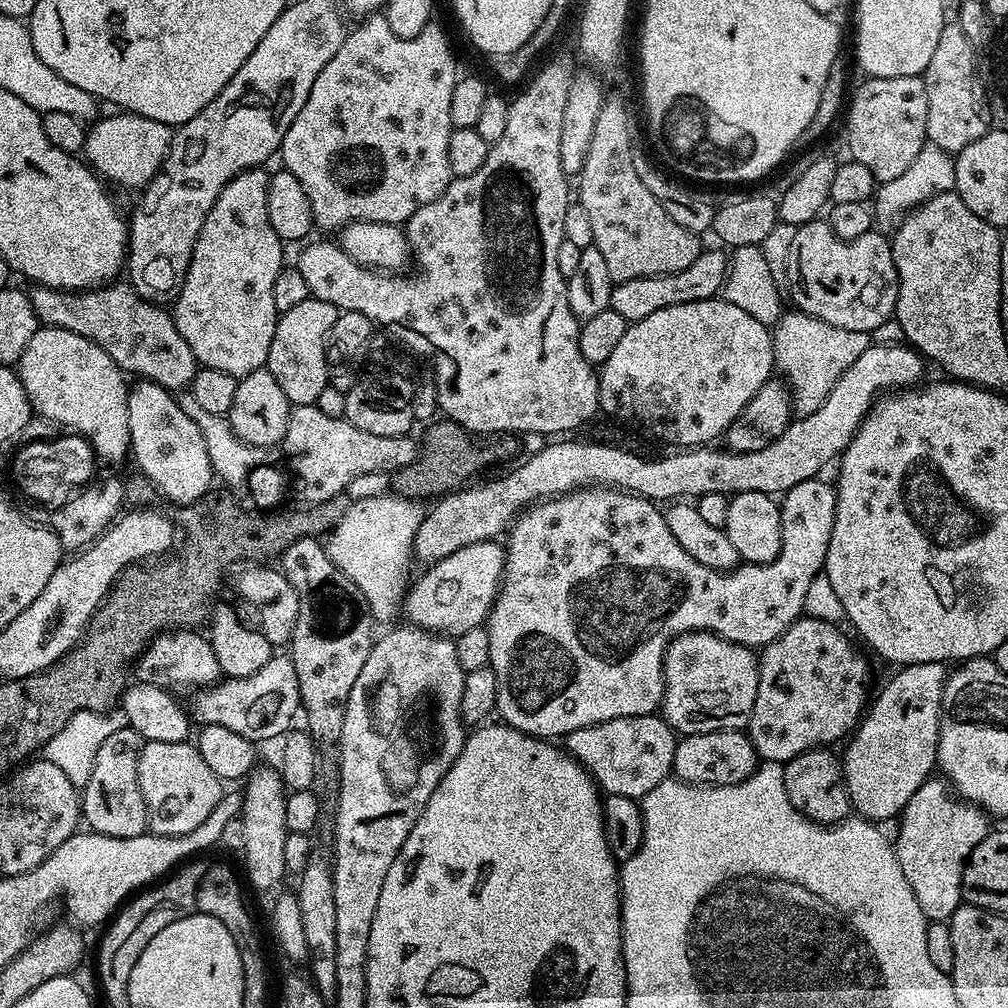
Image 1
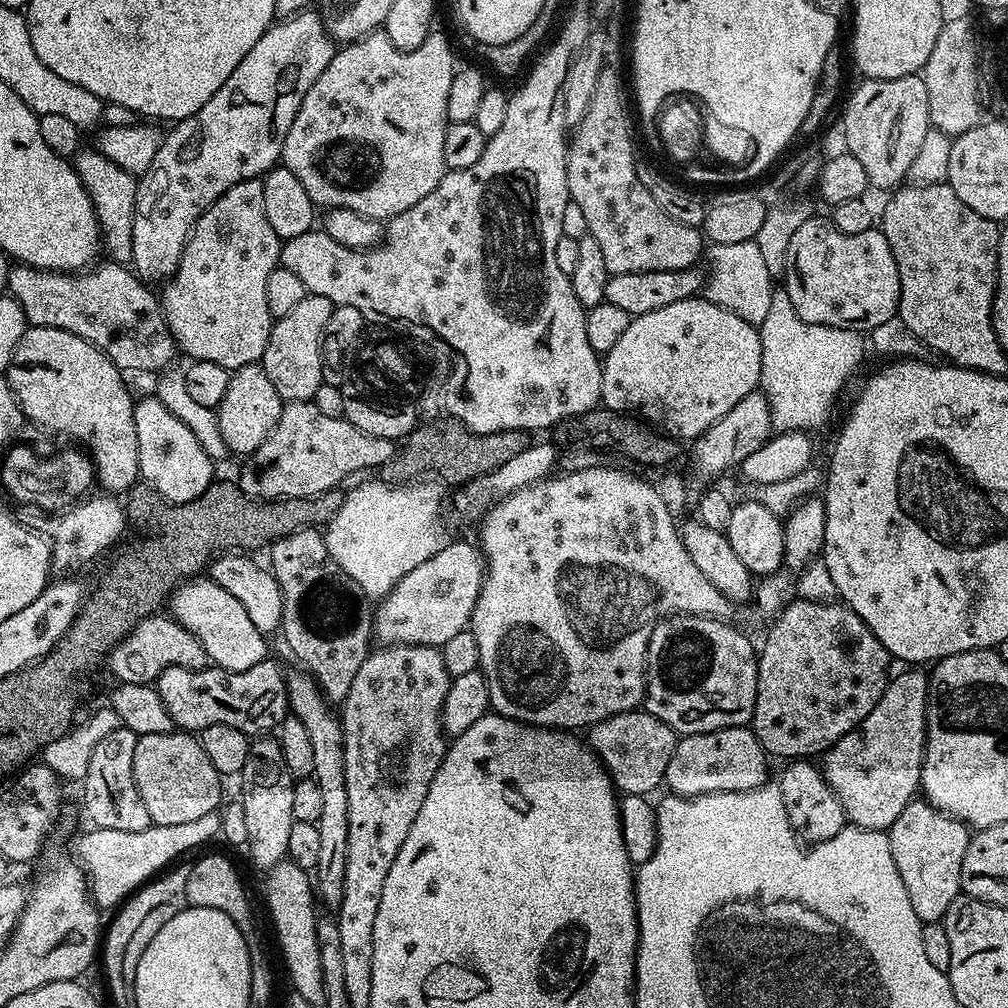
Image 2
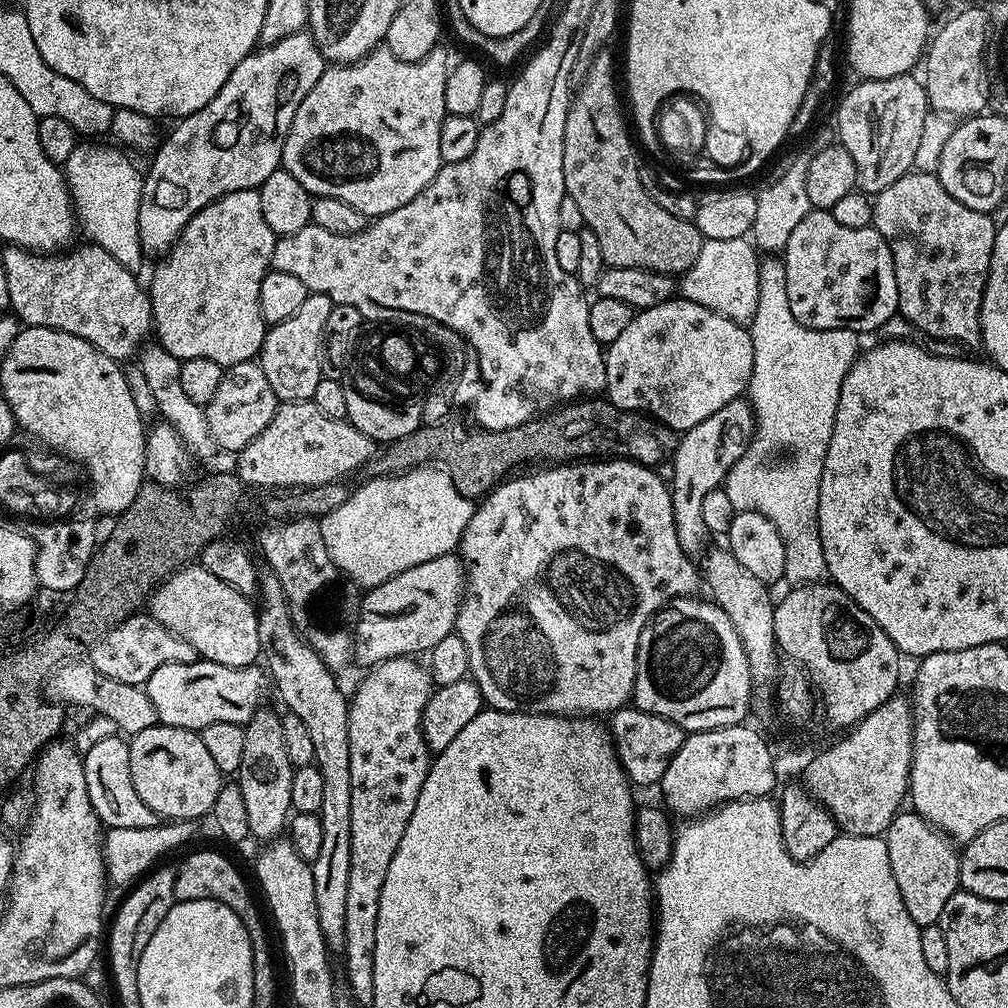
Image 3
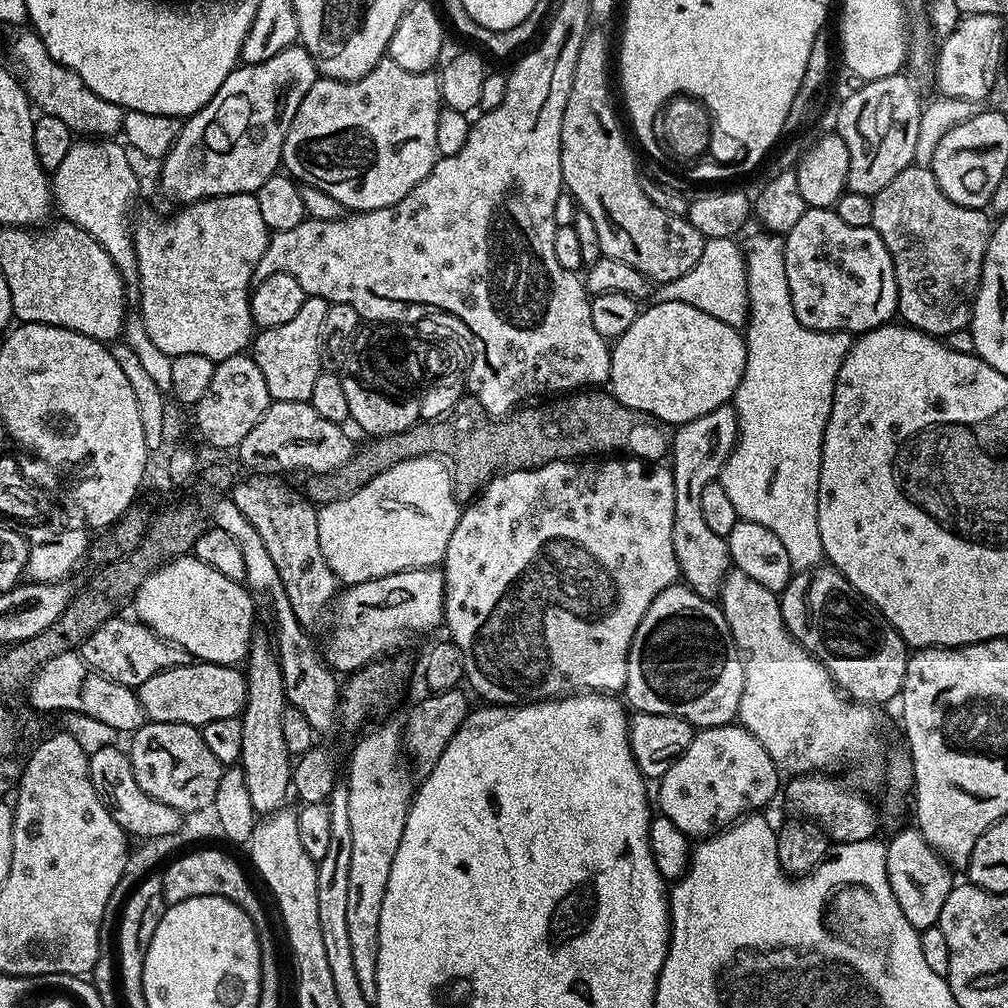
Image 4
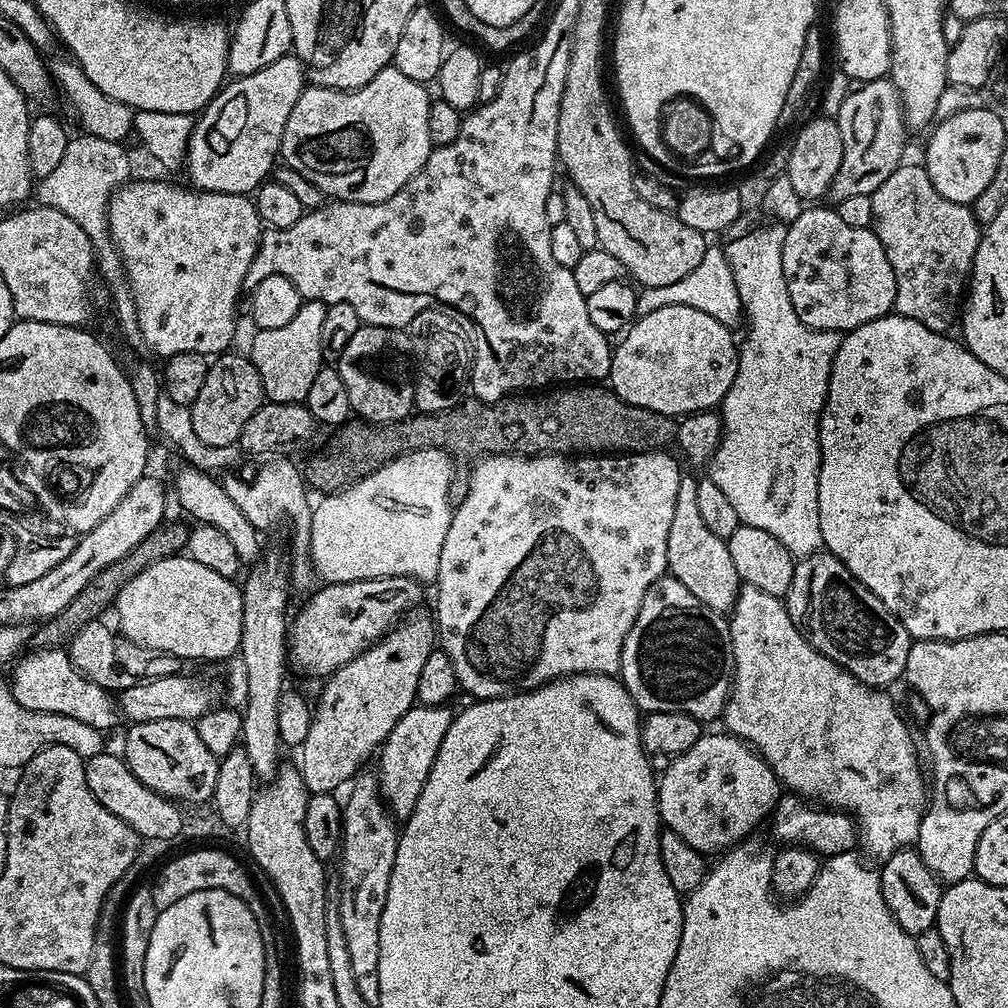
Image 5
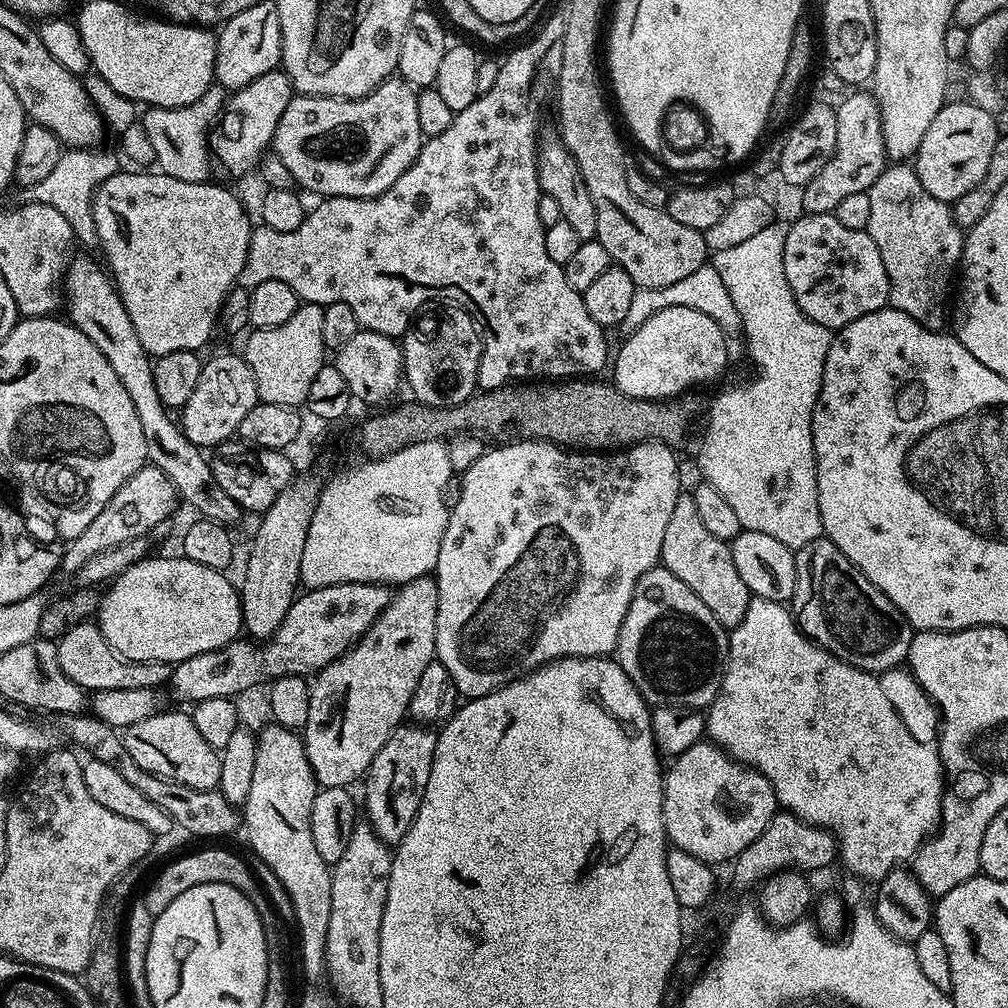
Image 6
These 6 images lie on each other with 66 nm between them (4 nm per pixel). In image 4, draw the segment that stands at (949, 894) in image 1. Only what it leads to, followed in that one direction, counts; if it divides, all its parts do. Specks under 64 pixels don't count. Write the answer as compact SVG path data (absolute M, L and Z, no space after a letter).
M909 826L900 832L892 841L887 841L884 849L886 854L886 878L890 878L890 890L894 890L894 898L898 898L906 922L918 930L937 927L940 923L942 906L946 906L949 894L947 887L936 889L932 879L936 871L942 868L942 861L924 841L924 836L915 827Z

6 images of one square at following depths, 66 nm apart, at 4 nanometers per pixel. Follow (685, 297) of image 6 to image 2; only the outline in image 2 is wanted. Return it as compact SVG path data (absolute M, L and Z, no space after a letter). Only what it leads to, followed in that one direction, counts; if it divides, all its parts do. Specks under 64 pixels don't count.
M753 240L746 242L732 242L722 244L712 244L706 252L706 260L710 270L707 269L705 277L704 296L712 304L722 306L731 313L738 314L743 321L750 322L752 325L759 327L766 320L770 312L770 302L774 294L774 278L769 274L768 269L763 261L761 251Z

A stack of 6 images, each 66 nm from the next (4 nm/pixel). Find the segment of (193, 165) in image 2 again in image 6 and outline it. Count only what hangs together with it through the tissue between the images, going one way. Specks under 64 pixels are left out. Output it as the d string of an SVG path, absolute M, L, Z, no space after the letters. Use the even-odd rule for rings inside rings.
M277 70L270 74L262 74L262 78L254 78L250 86L235 89L227 97L220 113L208 137L208 146L211 151L211 159L221 164L232 176L240 176L243 172L248 172L259 165L263 156L272 148L272 139L278 130L278 118L282 118L282 110L294 95L294 89L290 78L283 70ZM236 108L241 108L248 115L248 121L236 120L232 128L228 123L232 120Z

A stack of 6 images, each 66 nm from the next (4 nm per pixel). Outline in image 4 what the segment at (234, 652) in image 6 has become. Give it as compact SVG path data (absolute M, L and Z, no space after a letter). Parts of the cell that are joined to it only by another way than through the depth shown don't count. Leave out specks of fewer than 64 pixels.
M439 567L411 568L386 574L370 582L347 585L335 597L328 641L324 650L322 646L322 656L328 667L337 673L351 674L395 653L392 652L395 648L406 647L411 640L434 631L436 627L439 629L443 623L444 574Z

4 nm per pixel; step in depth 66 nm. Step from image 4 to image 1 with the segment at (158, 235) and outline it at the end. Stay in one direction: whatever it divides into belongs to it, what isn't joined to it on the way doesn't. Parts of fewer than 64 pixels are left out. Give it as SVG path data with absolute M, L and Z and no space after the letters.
M263 167L246 170L234 177L222 194L218 194L214 206L210 206L210 214L206 214L206 222L202 222L186 278L171 309L178 334L182 334L190 350L194 350L197 365L222 370L237 378L267 365L278 319L274 306L274 278L278 278L286 264L285 241L274 234L274 226L270 226L270 214L266 210L269 173L264 171Z

